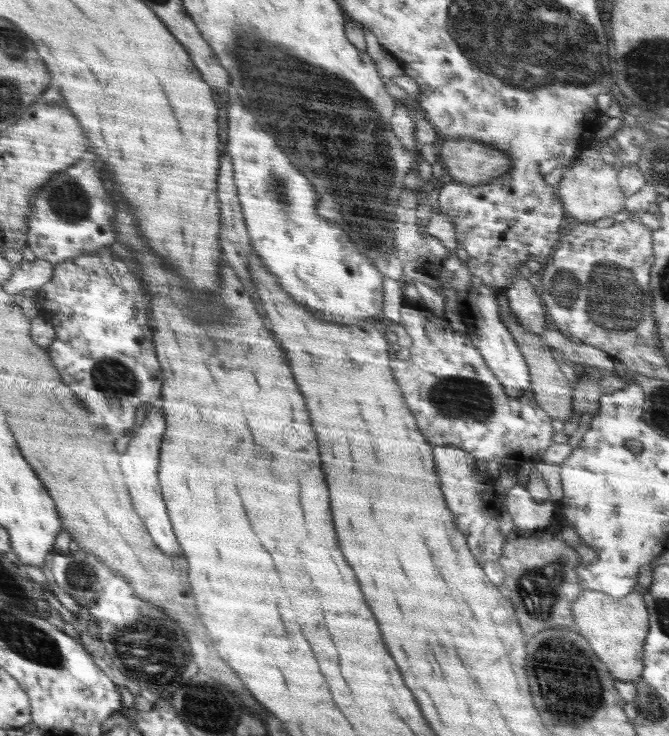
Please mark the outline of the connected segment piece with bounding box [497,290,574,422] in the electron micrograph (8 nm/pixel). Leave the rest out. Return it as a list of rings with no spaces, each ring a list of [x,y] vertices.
[[[506,290],[497,293],[497,302],[499,305],[500,320],[506,325],[510,334],[514,337],[518,348],[529,368],[531,389],[534,391],[534,398],[538,406],[548,413],[553,419],[560,419],[565,422],[572,415],[573,407],[573,386],[566,379],[566,376],[560,371],[560,361],[554,354],[554,351],[545,343],[539,334],[532,333],[516,319],[516,315],[510,309]]]

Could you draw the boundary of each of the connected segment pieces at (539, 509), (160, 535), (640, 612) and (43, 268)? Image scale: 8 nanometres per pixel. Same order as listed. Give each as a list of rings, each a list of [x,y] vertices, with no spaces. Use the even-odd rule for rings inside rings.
[[[516,483],[514,487],[508,489],[504,506],[512,516],[516,530],[541,532],[558,522],[558,505],[556,503],[538,505],[522,484]]]
[[[154,406],[150,407],[146,414],[143,424],[136,429],[134,437],[128,443],[126,451],[120,455],[120,468],[122,474],[126,476],[126,488],[130,492],[134,510],[138,512],[140,520],[144,522],[144,526],[148,528],[152,540],[156,542],[156,546],[170,554],[176,556],[180,554],[180,546],[176,542],[176,536],[172,534],[172,526],[168,520],[168,510],[166,509],[161,488],[158,486],[158,454],[162,445],[162,434],[166,428],[166,420],[164,420],[164,412],[162,410],[154,410]]]
[[[579,588],[578,592],[580,596],[572,604],[572,614],[580,634],[590,642],[596,656],[616,680],[638,680],[644,668],[643,646],[649,632],[649,614],[643,595],[634,590],[622,599],[614,599],[596,590]]]
[[[22,259],[17,267],[13,268],[12,276],[4,282],[2,288],[11,296],[21,294],[26,289],[38,291],[52,278],[53,268],[52,263],[42,259],[34,261]]]

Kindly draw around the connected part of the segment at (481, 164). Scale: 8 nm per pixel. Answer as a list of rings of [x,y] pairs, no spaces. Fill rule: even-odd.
[[[468,137],[461,139],[447,139],[439,151],[438,161],[444,168],[446,180],[456,183],[464,183],[467,185],[483,185],[487,182],[506,174],[508,170],[512,170],[513,161],[502,150],[493,148],[492,145],[475,141]]]

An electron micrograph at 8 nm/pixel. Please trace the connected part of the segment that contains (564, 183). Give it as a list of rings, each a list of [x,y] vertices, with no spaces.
[[[590,146],[580,154],[581,160],[563,174],[556,186],[566,214],[578,218],[582,223],[592,223],[600,218],[613,217],[624,210],[626,198],[617,181],[617,170],[605,164],[599,146]]]

